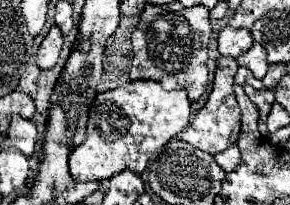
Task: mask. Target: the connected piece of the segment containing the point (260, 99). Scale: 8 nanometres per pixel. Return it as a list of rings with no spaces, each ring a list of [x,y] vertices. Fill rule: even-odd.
[[[244,85],[244,91],[246,91],[246,95],[250,97],[250,101],[252,101],[252,103],[258,107],[258,111],[260,111],[258,131],[264,133],[264,135],[268,135],[268,131],[266,131],[266,117],[268,117],[268,113],[270,113],[270,107],[272,107],[272,101],[274,101],[274,91],[270,91],[270,89],[258,91],[258,89],[254,89],[252,85]]]

